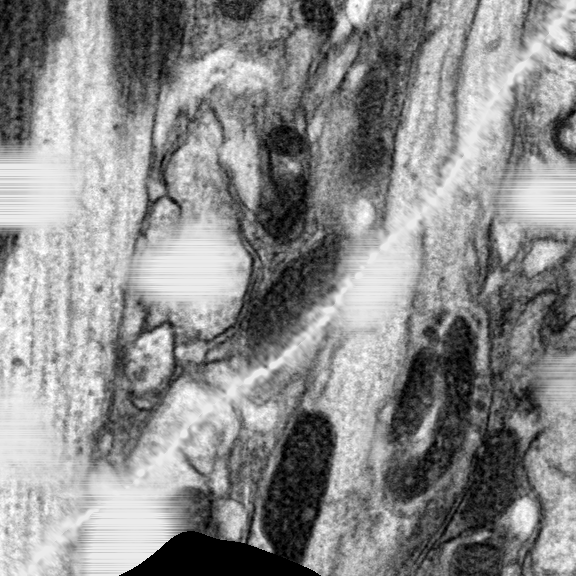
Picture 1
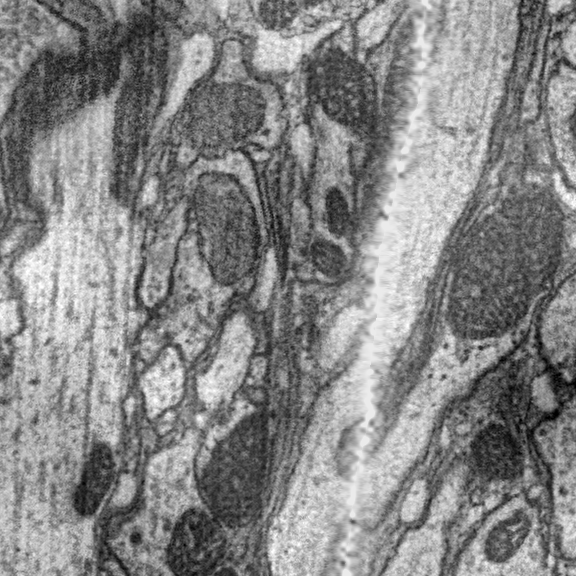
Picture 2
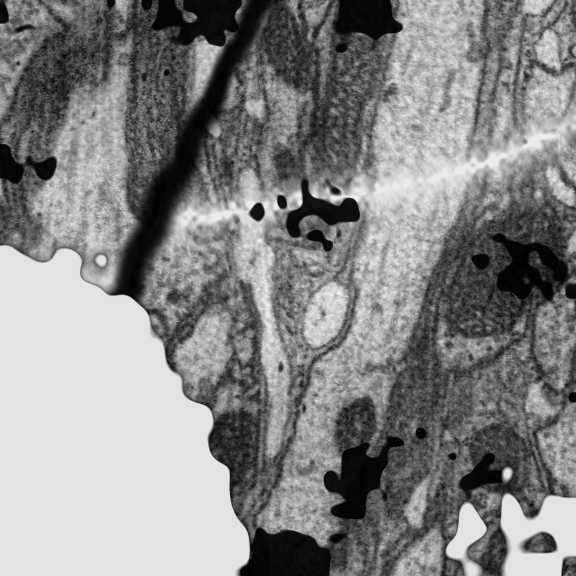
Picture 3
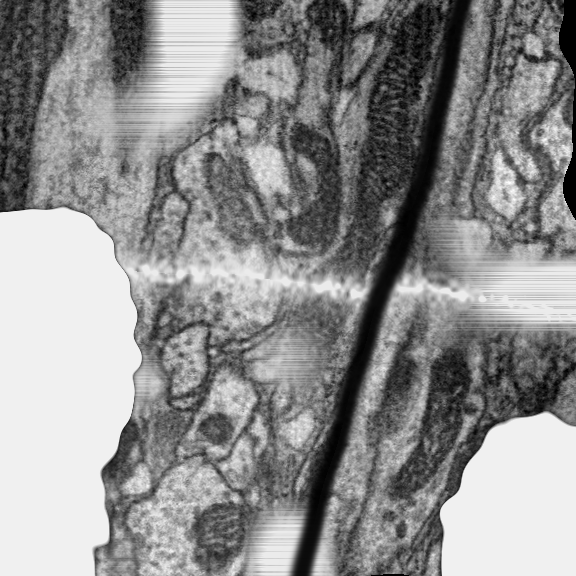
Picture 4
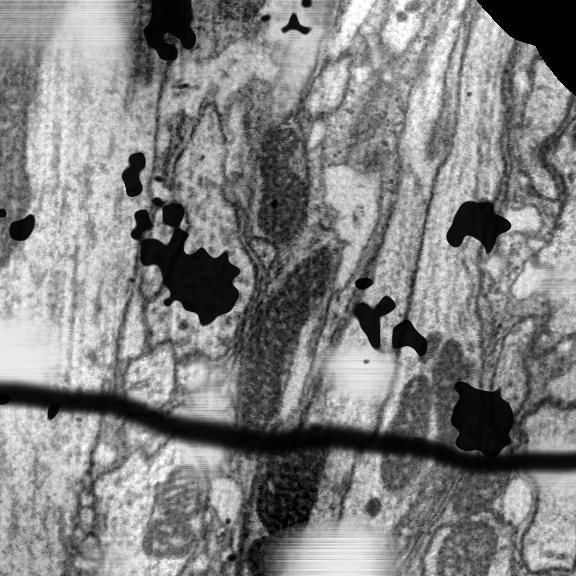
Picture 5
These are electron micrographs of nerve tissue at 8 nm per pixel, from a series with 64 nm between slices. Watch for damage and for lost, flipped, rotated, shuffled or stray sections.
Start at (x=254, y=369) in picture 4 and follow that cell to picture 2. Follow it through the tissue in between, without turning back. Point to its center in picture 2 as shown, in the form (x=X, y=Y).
(x=260, y=368)

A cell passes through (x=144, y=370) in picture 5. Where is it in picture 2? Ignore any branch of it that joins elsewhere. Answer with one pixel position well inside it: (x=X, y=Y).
(x=164, y=386)

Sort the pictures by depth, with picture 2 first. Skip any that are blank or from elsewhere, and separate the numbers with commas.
2, 3, 4, 1, 5

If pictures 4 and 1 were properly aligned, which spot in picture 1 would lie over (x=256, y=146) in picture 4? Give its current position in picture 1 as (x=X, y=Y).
(x=241, y=148)

